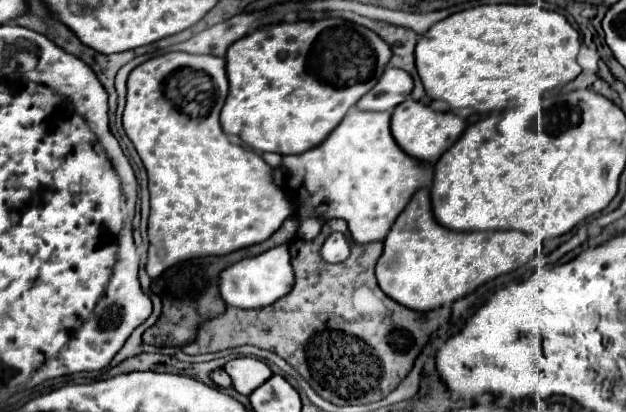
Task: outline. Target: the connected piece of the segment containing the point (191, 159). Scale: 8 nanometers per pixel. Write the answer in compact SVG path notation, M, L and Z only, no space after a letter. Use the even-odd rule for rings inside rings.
M170 52L140 64L128 76L128 98L122 122L150 180L150 248L146 264L150 278L158 278L164 270L184 260L224 256L244 246L264 242L280 228L284 218L294 212L292 202L288 202L284 192L274 184L272 168L256 152L232 144L222 132L218 118L226 96L226 60L216 56Z

